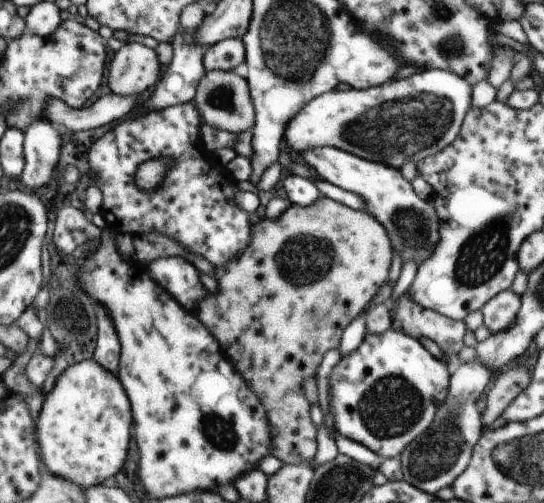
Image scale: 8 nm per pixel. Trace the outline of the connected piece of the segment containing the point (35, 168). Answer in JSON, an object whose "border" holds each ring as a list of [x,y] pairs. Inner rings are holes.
{"border":[[[35,120],[25,130],[23,156],[25,166],[17,180],[31,190],[52,184],[51,176],[56,170],[61,154],[61,136],[64,130],[50,121]]]}

